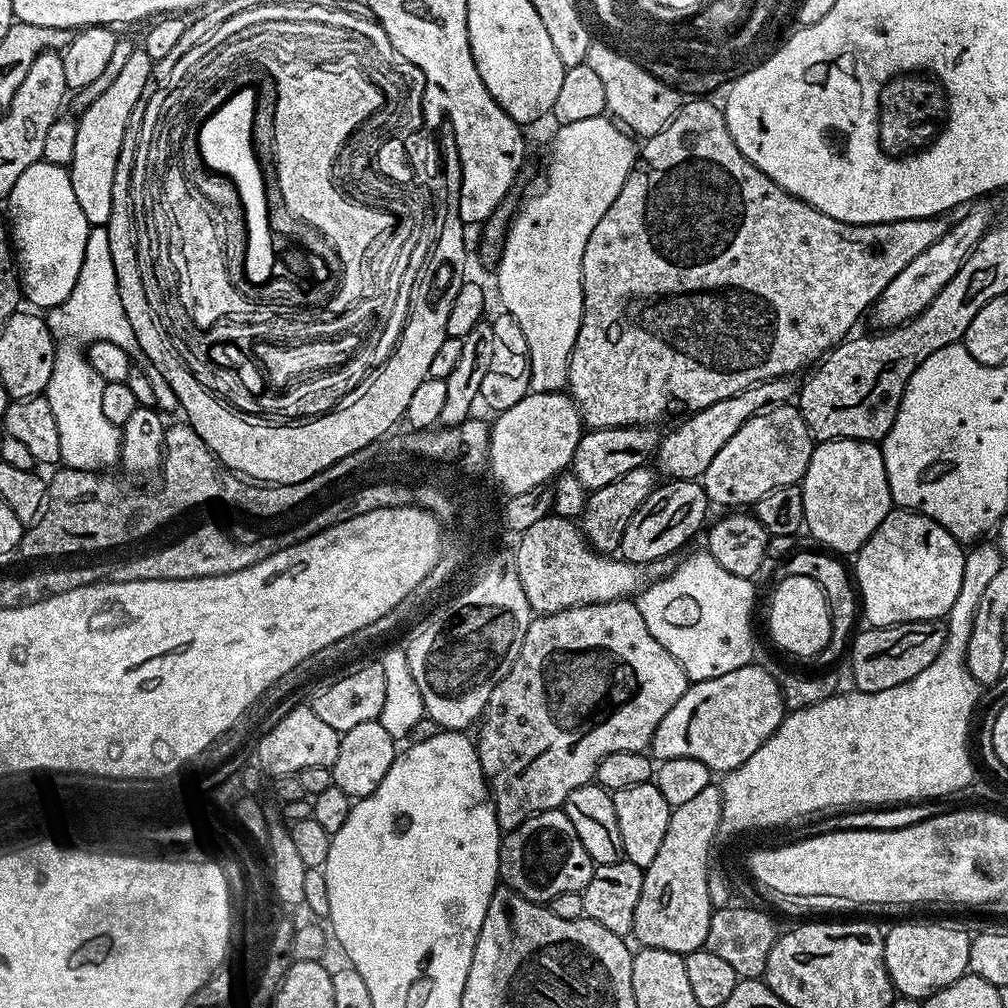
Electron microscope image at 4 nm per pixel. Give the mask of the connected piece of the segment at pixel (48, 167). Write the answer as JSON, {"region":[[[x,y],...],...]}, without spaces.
{"region":[[[42,158],[34,166],[22,170],[22,178],[14,182],[14,186],[6,197],[10,223],[10,244],[14,249],[14,267],[18,273],[22,296],[28,300],[33,309],[51,310],[70,298],[70,290],[78,282],[78,270],[82,270],[82,258],[86,254],[86,238],[89,224],[86,214],[82,214],[82,206],[78,206],[78,198],[74,195],[71,171],[62,164],[48,164]]]}

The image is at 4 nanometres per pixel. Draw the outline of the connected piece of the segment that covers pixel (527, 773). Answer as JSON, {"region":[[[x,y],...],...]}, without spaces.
{"region":[[[631,599],[611,600],[601,604],[583,604],[561,612],[537,615],[526,630],[526,638],[522,642],[522,650],[518,650],[518,658],[514,658],[514,666],[510,666],[502,682],[494,686],[494,694],[490,694],[490,702],[486,702],[484,715],[478,721],[480,737],[477,735],[474,740],[484,776],[488,780],[488,787],[492,793],[492,805],[496,808],[501,833],[510,833],[522,822],[526,822],[526,818],[564,805],[568,795],[573,790],[578,790],[578,786],[593,783],[598,770],[598,762],[602,762],[606,754],[615,754],[617,750],[645,751],[652,743],[654,730],[658,730],[658,722],[662,722],[662,718],[670,714],[674,702],[682,698],[689,683],[689,678],[682,670],[680,663],[664,649],[662,642],[658,642],[658,638],[654,638],[654,634],[650,634],[650,630],[646,630],[646,622],[640,613],[639,603]]]}

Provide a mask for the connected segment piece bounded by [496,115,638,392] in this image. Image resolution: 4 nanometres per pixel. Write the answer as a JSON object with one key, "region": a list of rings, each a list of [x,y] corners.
{"region":[[[607,115],[561,124],[555,130],[544,176],[537,178],[532,193],[521,202],[516,216],[514,212],[511,217],[498,252],[500,265],[496,268],[496,288],[504,303],[503,311],[514,316],[529,344],[531,391],[534,392],[559,392],[568,383],[568,359],[584,317],[582,254],[594,226],[598,226],[602,214],[618,198],[638,159],[637,141]]]}

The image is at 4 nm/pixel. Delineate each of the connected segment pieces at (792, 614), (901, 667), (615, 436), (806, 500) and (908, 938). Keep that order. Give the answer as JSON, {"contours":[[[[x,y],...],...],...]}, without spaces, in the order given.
{"contours":[[[[785,575],[783,579],[773,590],[768,604],[768,632],[773,642],[792,656],[819,657],[832,637],[832,615],[826,594],[822,594],[822,586],[818,586],[814,578]]],[[[943,619],[919,620],[889,628],[868,626],[865,629],[865,632],[857,631],[850,640],[852,680],[857,692],[890,690],[918,678],[918,674],[942,654],[942,646],[948,637],[948,625]]],[[[638,424],[629,428],[593,428],[585,431],[574,450],[571,475],[576,476],[589,493],[597,492],[602,486],[610,486],[610,482],[618,482],[622,474],[645,467],[655,457],[662,437],[656,431],[655,427]]],[[[825,440],[817,443],[812,449],[812,457],[804,471],[800,489],[806,532],[820,543],[817,545],[836,554],[859,552],[860,547],[870,538],[870,534],[874,534],[877,526],[894,508],[881,445],[871,440]]],[[[896,924],[884,932],[886,970],[899,995],[921,1002],[968,972],[972,936],[952,924]]]]}

